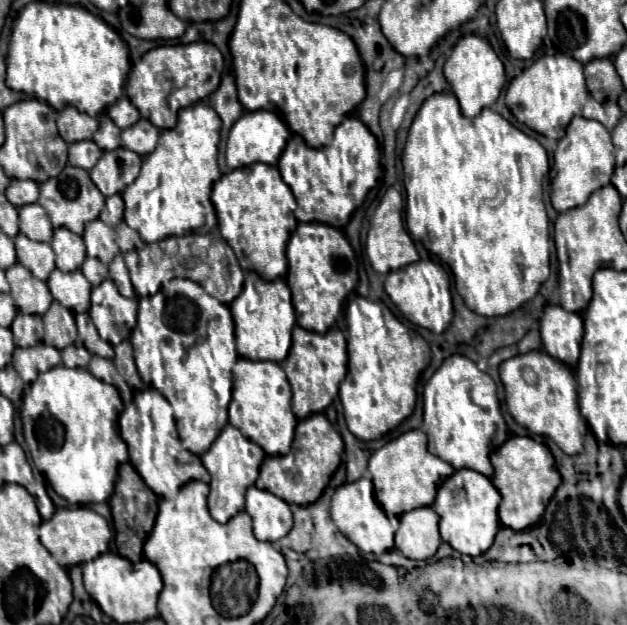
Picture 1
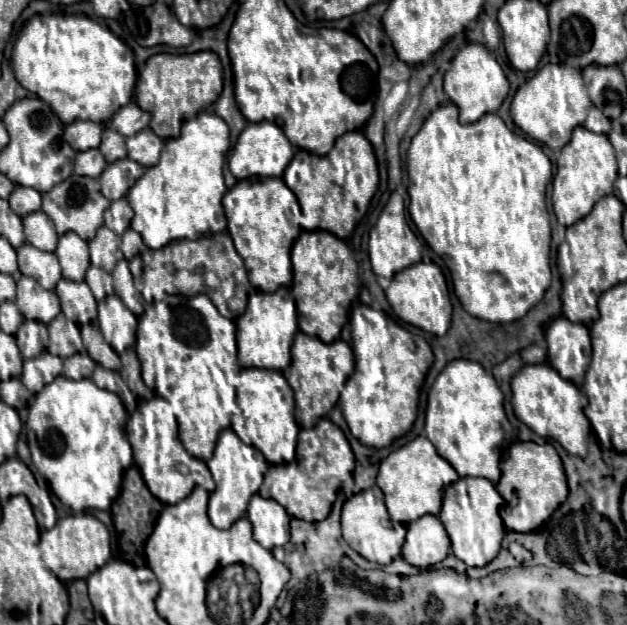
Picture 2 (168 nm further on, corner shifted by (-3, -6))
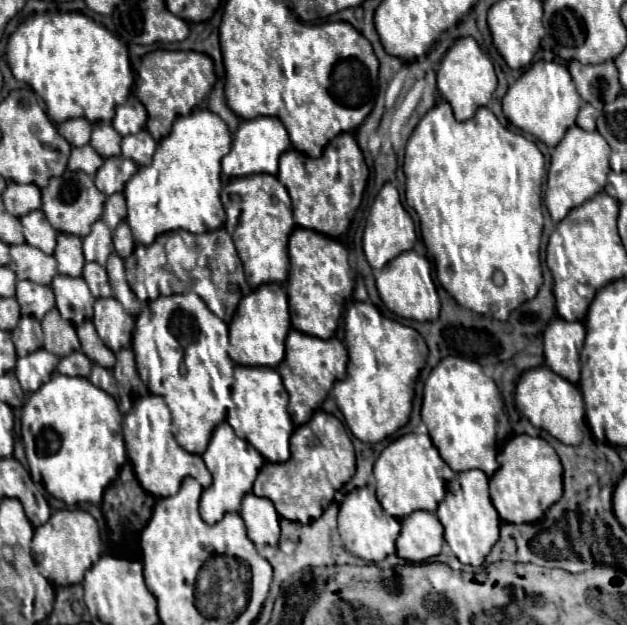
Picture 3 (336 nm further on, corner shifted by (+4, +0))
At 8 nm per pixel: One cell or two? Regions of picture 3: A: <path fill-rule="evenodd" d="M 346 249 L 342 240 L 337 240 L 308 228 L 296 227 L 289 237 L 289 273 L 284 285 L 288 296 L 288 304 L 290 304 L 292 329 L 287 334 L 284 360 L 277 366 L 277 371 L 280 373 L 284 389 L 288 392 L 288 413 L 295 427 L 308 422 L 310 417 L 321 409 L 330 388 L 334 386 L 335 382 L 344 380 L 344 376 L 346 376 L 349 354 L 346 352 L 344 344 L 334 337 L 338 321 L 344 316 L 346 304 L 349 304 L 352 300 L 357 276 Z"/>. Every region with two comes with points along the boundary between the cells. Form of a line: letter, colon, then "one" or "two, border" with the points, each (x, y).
A: two, border (292, 328), (320, 338), (333, 337)

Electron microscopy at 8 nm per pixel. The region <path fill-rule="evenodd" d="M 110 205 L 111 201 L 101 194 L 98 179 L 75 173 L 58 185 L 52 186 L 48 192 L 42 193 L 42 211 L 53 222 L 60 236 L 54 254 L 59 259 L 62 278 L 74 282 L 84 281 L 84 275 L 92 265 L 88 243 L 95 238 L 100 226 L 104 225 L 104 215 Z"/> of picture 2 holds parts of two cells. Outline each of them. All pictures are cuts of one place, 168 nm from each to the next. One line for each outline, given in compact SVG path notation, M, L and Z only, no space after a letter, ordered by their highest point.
M75 173L58 185L52 186L48 192L42 193L42 211L53 222L57 234L61 237L67 232L75 232L88 243L95 238L100 226L104 225L104 215L110 205L111 201L101 194L98 179Z
M67 232L58 238L55 257L61 265L62 278L74 282L84 281L87 269L92 265L88 242L75 232Z

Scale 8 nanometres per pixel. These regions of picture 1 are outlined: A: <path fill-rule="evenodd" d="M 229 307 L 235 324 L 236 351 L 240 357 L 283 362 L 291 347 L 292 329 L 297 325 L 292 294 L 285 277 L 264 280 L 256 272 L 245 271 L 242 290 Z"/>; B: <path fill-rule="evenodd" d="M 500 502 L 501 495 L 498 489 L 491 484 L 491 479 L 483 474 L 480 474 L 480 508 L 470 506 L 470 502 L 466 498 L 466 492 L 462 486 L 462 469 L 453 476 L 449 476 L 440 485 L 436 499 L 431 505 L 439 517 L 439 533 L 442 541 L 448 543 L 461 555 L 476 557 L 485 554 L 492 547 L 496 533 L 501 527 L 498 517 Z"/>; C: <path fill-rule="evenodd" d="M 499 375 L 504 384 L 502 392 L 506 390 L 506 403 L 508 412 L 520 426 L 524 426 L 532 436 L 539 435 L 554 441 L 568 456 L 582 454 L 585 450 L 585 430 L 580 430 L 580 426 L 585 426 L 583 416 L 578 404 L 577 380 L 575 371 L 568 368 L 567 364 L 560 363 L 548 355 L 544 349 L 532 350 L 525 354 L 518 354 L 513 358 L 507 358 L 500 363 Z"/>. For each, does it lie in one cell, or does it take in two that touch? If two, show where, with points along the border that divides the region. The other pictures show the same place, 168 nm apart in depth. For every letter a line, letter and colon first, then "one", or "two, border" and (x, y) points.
A: one
B: one
C: one

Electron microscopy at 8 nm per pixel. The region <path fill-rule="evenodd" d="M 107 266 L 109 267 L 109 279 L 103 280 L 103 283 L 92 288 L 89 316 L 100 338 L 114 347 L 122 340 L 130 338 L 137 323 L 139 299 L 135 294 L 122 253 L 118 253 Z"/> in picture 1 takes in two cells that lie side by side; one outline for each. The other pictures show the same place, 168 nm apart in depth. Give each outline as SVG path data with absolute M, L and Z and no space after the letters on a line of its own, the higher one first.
M118 253L107 266L109 267L109 280L114 282L120 294L127 298L137 297L122 253Z
M112 280L92 288L89 316L102 340L112 347L130 338L137 323L139 299L122 296Z

